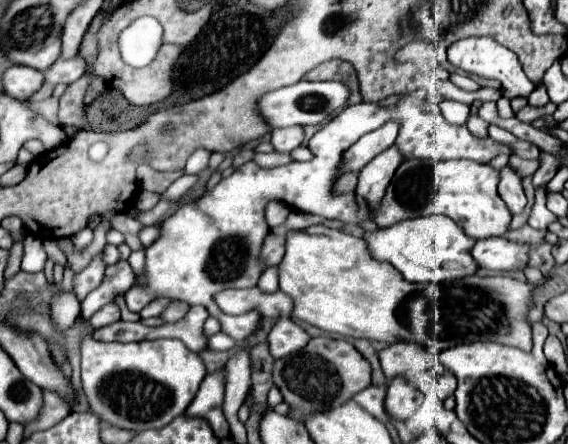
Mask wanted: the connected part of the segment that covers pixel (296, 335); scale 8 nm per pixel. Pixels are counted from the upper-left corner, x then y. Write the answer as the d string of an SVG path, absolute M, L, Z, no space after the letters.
M279 318L279 322L269 332L269 348L273 358L285 358L307 346L311 336L297 326L291 318Z

